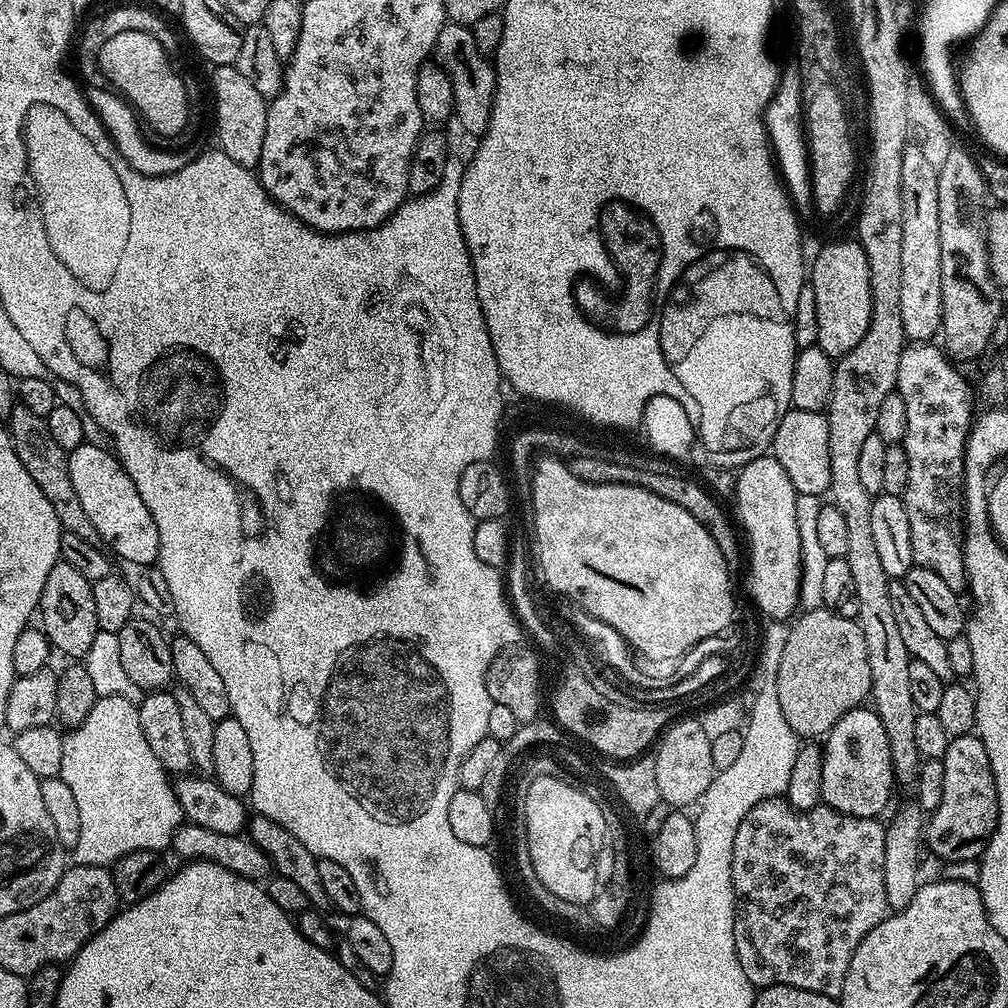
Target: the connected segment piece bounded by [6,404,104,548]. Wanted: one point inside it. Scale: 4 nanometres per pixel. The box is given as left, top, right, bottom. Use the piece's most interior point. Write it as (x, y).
(47, 462)

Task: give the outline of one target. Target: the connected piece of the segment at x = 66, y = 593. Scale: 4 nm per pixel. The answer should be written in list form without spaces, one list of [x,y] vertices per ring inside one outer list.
[[[63,562],[56,564],[46,578],[46,586],[40,595],[38,620],[48,636],[48,641],[59,655],[61,652],[64,656],[72,656],[68,658],[84,658],[93,645],[98,629],[92,586],[93,581],[82,578],[82,574],[74,570],[74,566]]]

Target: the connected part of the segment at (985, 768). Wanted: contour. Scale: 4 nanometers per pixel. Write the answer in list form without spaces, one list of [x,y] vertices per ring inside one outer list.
[[[975,734],[953,736],[943,761],[942,798],[927,817],[922,836],[927,851],[929,848],[943,862],[976,860],[984,855],[998,818],[998,794],[986,746]]]

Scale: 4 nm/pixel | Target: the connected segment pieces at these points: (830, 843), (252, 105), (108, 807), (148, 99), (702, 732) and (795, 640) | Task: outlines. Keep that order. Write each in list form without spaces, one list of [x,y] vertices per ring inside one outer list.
[[[773,798],[758,802],[750,810],[750,814],[746,814],[746,818],[742,818],[742,822],[738,826],[738,830],[734,834],[734,850],[732,851],[732,893],[736,895],[736,953],[738,954],[738,962],[742,962],[742,970],[746,970],[746,978],[753,986],[765,986],[773,984],[787,984],[790,987],[800,988],[802,991],[819,992],[827,994],[839,994],[844,990],[844,979],[848,973],[850,966],[850,958],[854,954],[854,950],[862,942],[862,938],[866,938],[866,934],[870,930],[874,930],[874,926],[878,926],[878,922],[882,922],[885,916],[889,915],[890,909],[886,902],[886,878],[884,877],[884,830],[885,825],[879,824],[879,819],[870,816],[843,816],[841,812],[827,806],[817,806],[811,808],[807,814],[801,814],[792,808],[787,799]]]
[[[230,64],[219,65],[212,76],[212,92],[216,95],[216,136],[220,139],[219,151],[225,152],[238,166],[255,169],[262,158],[262,138],[266,138],[266,114],[268,104],[266,97],[258,94],[254,86],[236,67]]]
[[[122,696],[97,699],[86,722],[64,736],[59,777],[62,782],[66,782],[66,786],[70,786],[82,821],[82,834],[78,834],[78,846],[74,850],[75,863],[112,866],[131,852],[163,853],[171,845],[172,835],[185,823],[184,811],[180,809],[173,781],[158,758],[154,758],[154,750],[150,750],[146,734],[142,734],[140,709]]]
[[[138,30],[109,36],[100,52],[100,66],[115,91],[138,113],[145,125],[149,124],[160,136],[176,136],[188,124],[188,92],[184,80],[168,59],[166,50],[154,38]]]
[[[680,718],[664,729],[654,748],[654,779],[658,781],[658,793],[672,810],[691,809],[706,794],[718,769],[711,757],[713,737],[696,720]]]
[[[823,606],[801,611],[791,624],[792,629],[787,629],[782,654],[774,673],[778,706],[781,707],[782,718],[786,720],[790,730],[796,732],[797,737],[824,738],[847,712],[861,707],[869,699],[872,679],[870,658],[866,658],[866,638],[862,638],[862,630],[853,617],[839,616],[837,612],[831,612]]]

